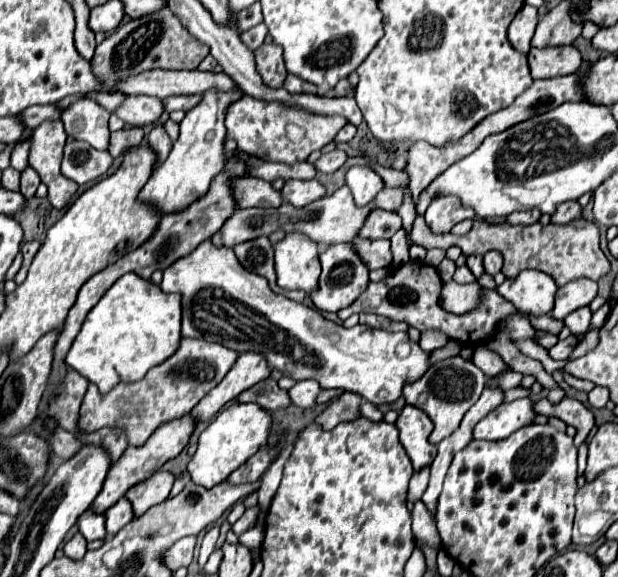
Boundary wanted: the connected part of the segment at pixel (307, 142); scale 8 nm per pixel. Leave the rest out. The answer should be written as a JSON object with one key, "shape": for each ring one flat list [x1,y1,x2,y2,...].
{"shape":[[244,96,238,102,230,104,226,114,228,138,234,138,238,142,240,152,284,164,304,162,310,152,322,150,328,142,332,142,344,124,348,124,344,116,312,114,298,106,286,106,282,102,264,102,252,96]]}

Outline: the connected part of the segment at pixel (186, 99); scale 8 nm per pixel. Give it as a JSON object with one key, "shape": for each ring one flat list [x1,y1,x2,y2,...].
{"shape":[[194,94,194,96,168,96,164,102,164,110,166,112,172,112,172,110,184,110,188,112,190,108,194,108,194,104,200,102,200,96]]}

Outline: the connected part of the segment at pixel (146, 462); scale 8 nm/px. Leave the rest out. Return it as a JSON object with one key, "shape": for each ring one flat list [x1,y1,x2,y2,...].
{"shape":[[190,414,190,416,182,416,182,418,178,418,178,420,170,420,170,422,162,424,162,426,150,436,150,440,148,440,144,446,138,446,138,448,128,446,126,452,120,456,120,460,112,464,112,468,110,468,106,480,104,480,102,492,96,496,96,500,94,500,92,506,90,506,92,512,94,512,94,514,104,514,110,506,114,506,114,504,130,490,130,486,134,486,134,484,146,480,150,474,154,474,156,470,160,470,160,466,162,466,166,460,176,458,176,456,186,448,188,440,190,440,190,436,192,436,192,432,194,432,194,428,196,428,194,416,192,416,192,414]]}

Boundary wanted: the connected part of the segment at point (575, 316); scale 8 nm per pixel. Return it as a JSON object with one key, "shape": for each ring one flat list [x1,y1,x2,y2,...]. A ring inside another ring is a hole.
{"shape":[[584,306,584,308,578,308,572,314,568,314,564,324,570,328,572,334,582,334,590,326,590,318,592,318,592,312,590,312,590,308]]}

